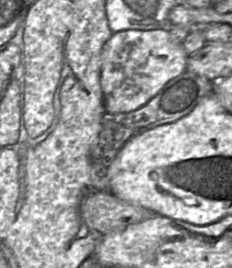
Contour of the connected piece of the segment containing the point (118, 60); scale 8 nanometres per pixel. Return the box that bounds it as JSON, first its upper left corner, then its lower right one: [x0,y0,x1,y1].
[100,30,188,113]

